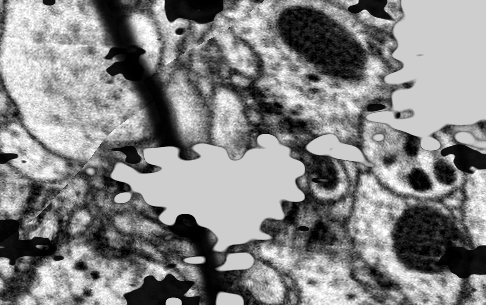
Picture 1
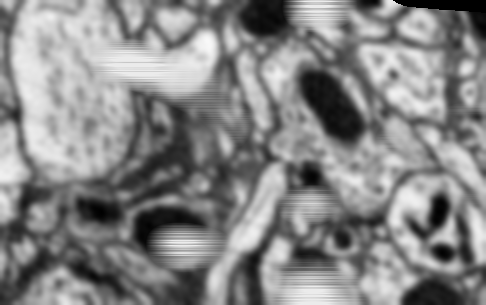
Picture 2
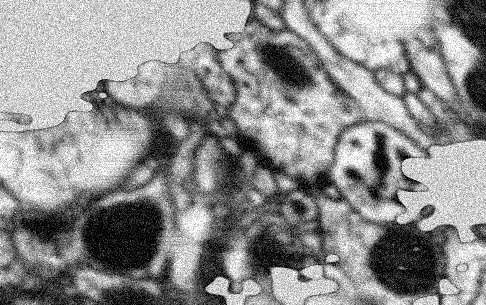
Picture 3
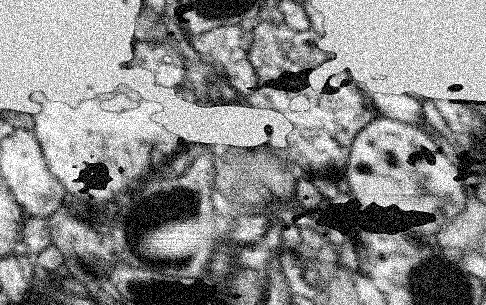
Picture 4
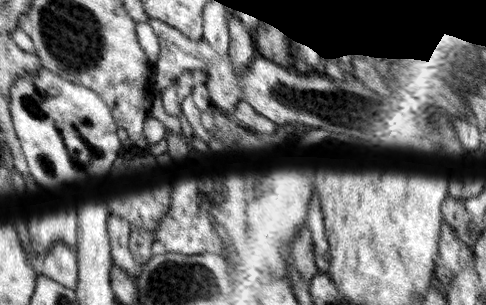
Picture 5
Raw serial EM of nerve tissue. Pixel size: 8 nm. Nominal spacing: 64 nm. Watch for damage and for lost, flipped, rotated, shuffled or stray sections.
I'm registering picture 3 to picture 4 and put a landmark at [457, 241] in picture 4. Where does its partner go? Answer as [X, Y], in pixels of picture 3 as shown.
[447, 230]

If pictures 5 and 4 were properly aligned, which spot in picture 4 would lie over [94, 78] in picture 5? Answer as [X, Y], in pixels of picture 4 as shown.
[417, 257]

